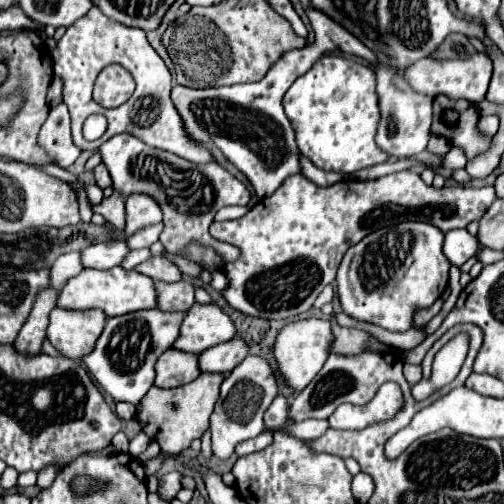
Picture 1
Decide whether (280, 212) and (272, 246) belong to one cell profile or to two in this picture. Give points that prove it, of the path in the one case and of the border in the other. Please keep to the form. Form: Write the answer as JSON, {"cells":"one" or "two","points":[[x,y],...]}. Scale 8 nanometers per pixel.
{"cells":"one","points":[[280,234]]}

